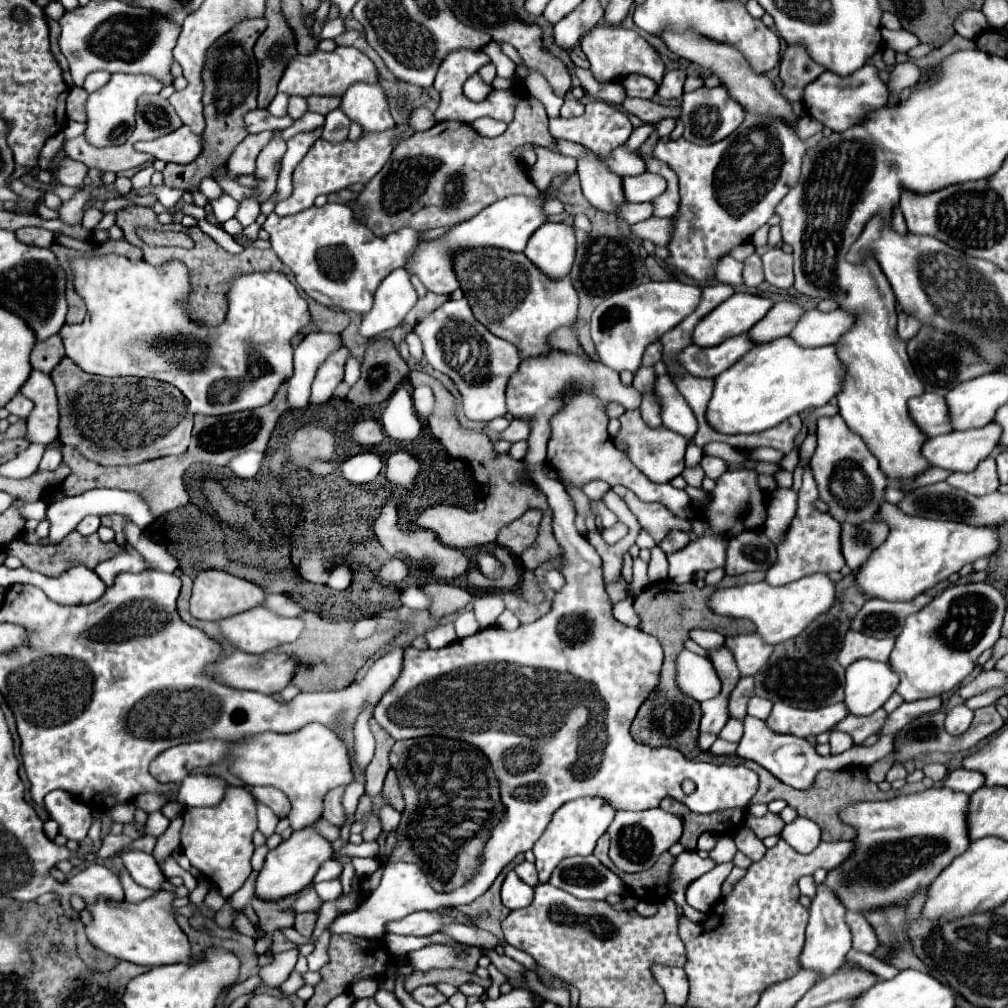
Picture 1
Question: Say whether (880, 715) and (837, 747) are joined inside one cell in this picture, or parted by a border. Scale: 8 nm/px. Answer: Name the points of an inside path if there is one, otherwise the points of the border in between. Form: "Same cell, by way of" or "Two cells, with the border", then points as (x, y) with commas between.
Two cells, with the border (833, 730), (841, 731), (842, 733), (847, 733), (855, 741), (855, 744)

